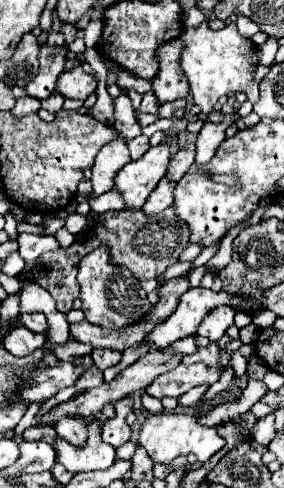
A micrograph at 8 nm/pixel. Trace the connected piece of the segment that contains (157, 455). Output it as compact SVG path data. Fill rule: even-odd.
M202 412L198 414L158 414L144 422L142 432L138 436L138 444L146 448L150 458L154 462L170 464L176 456L186 456L194 452L198 456L198 462L206 462L214 452L224 448L226 440L218 434L218 426L202 426L200 424Z

